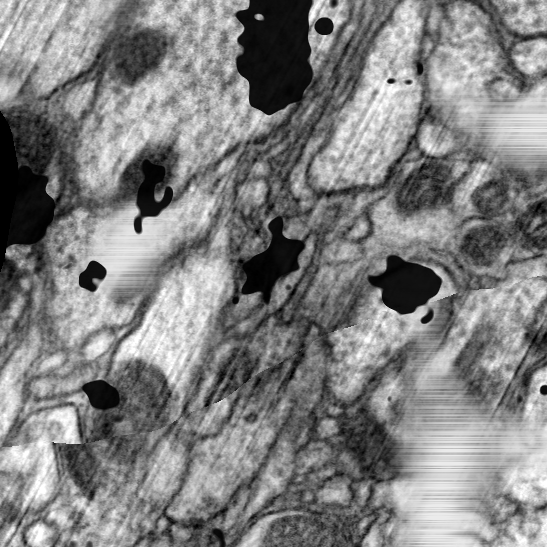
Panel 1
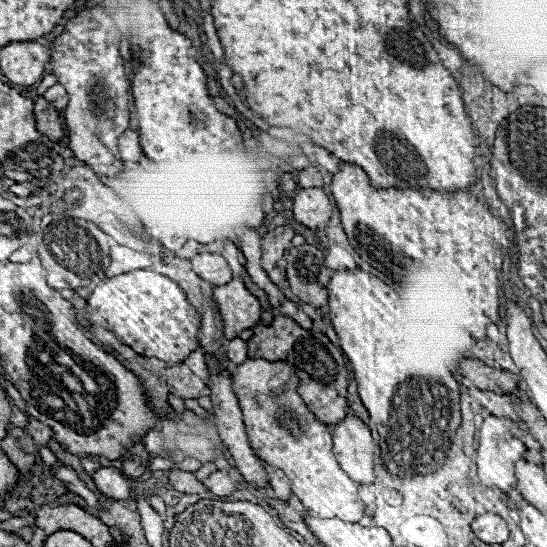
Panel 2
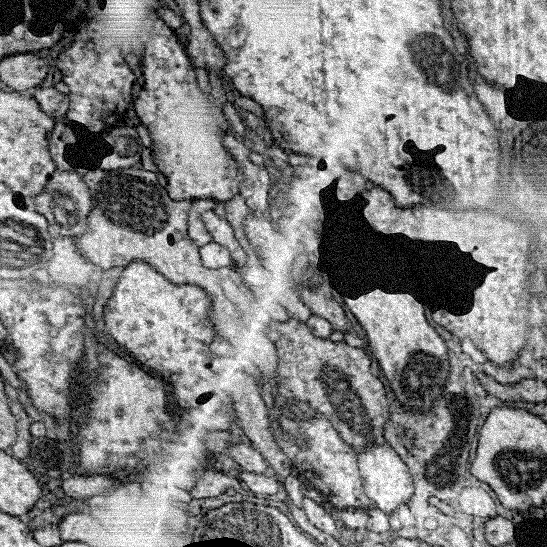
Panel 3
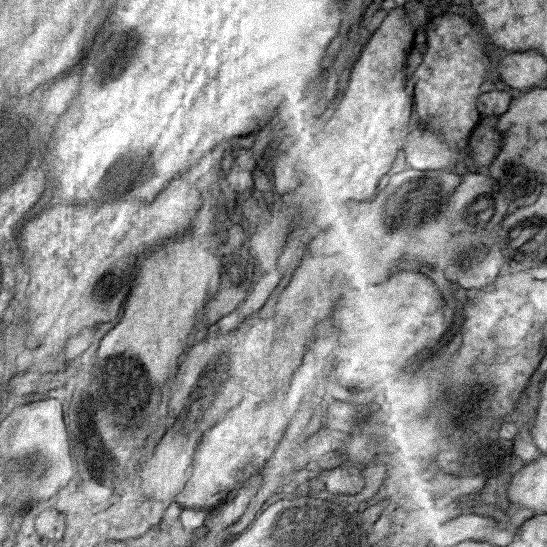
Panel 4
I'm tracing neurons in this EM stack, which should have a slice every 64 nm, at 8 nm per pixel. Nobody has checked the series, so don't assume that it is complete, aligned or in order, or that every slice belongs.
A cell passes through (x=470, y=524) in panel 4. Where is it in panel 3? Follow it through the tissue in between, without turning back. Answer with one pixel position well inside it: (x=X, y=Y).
(x=77, y=527)

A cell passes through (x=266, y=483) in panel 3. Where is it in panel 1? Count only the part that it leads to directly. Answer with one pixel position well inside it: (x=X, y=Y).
(x=309, y=483)

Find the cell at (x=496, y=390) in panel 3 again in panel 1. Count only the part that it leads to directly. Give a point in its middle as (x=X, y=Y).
(x=48, y=387)

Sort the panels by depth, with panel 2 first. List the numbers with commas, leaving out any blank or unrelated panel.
2, 1, 4, 3

